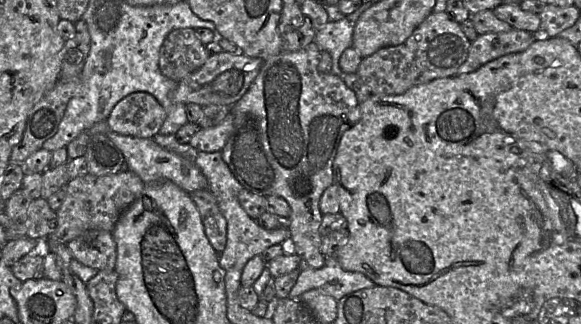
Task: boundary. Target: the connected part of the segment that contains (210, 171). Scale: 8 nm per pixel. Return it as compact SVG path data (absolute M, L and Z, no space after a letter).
M199 151L195 163L206 177L209 190L215 196L218 207L227 222L226 246L219 255L219 264L225 270L227 303L229 304L230 297L233 297L232 303L234 303L235 292L239 292L242 271L247 262L254 256L261 255L263 251L272 245L281 245L282 242L291 238L291 233L287 225L276 229L265 229L246 213L238 200L238 194L244 187L232 174L230 168L223 160L221 152Z

